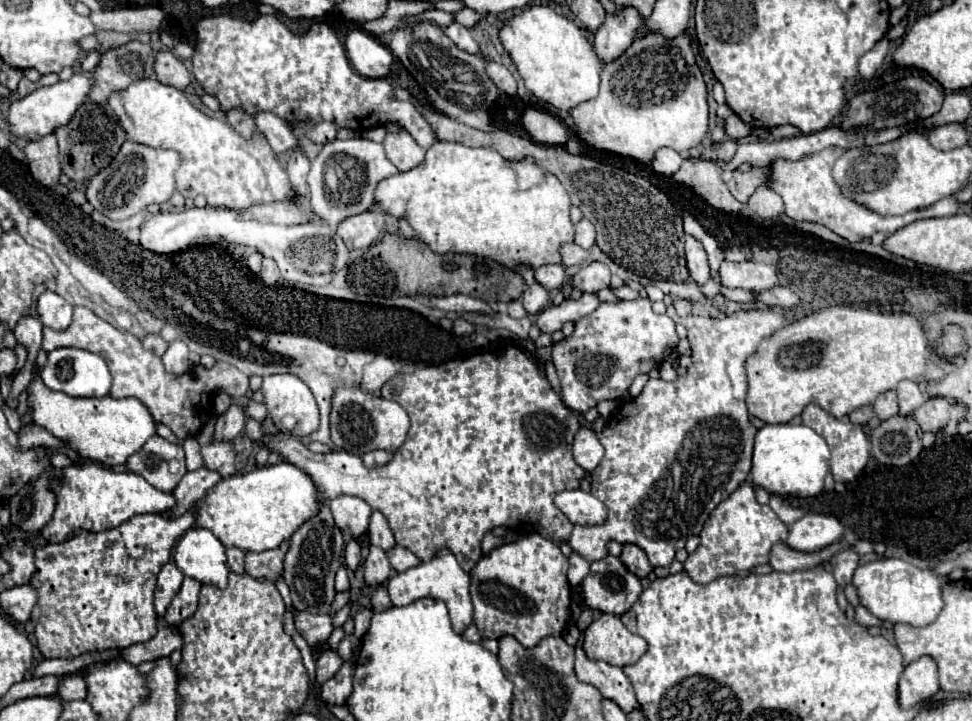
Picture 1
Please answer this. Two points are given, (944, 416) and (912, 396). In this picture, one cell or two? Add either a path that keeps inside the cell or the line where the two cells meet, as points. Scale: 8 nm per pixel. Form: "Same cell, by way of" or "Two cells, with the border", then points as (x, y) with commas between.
Two cells, with the border (906, 417), (907, 415), (910, 415), (914, 410), (916, 410), (916, 408), (922, 406), (922, 404), (926, 402), (928, 397)

